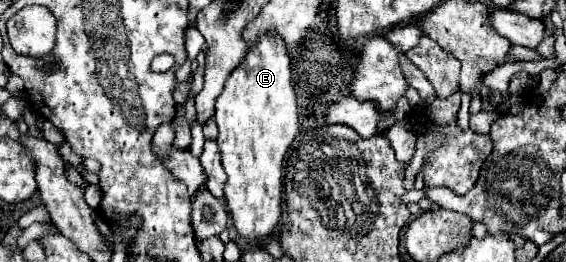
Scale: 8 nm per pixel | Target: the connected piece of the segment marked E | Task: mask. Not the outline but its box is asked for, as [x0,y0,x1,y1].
[216,32,298,242]

